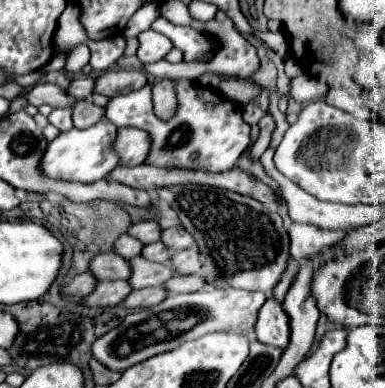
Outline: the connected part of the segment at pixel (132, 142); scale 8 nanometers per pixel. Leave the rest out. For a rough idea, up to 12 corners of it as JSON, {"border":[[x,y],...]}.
{"border":[[121,127],[113,147],[121,165],[141,165],[149,155],[149,135]]}

